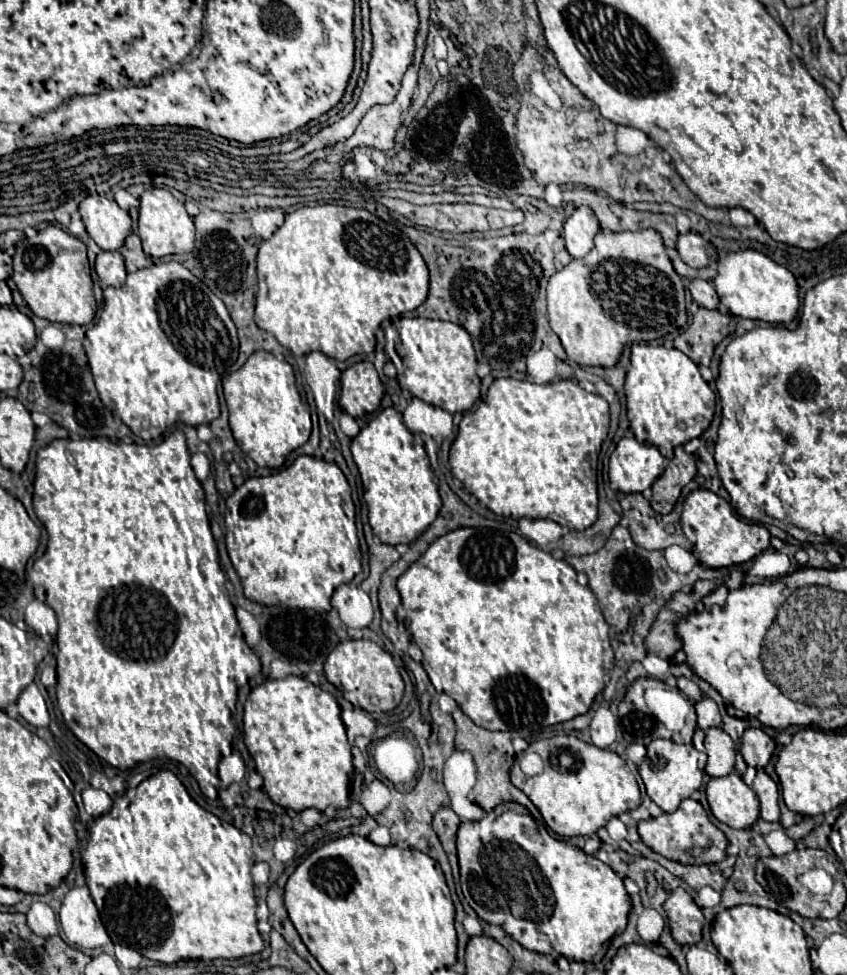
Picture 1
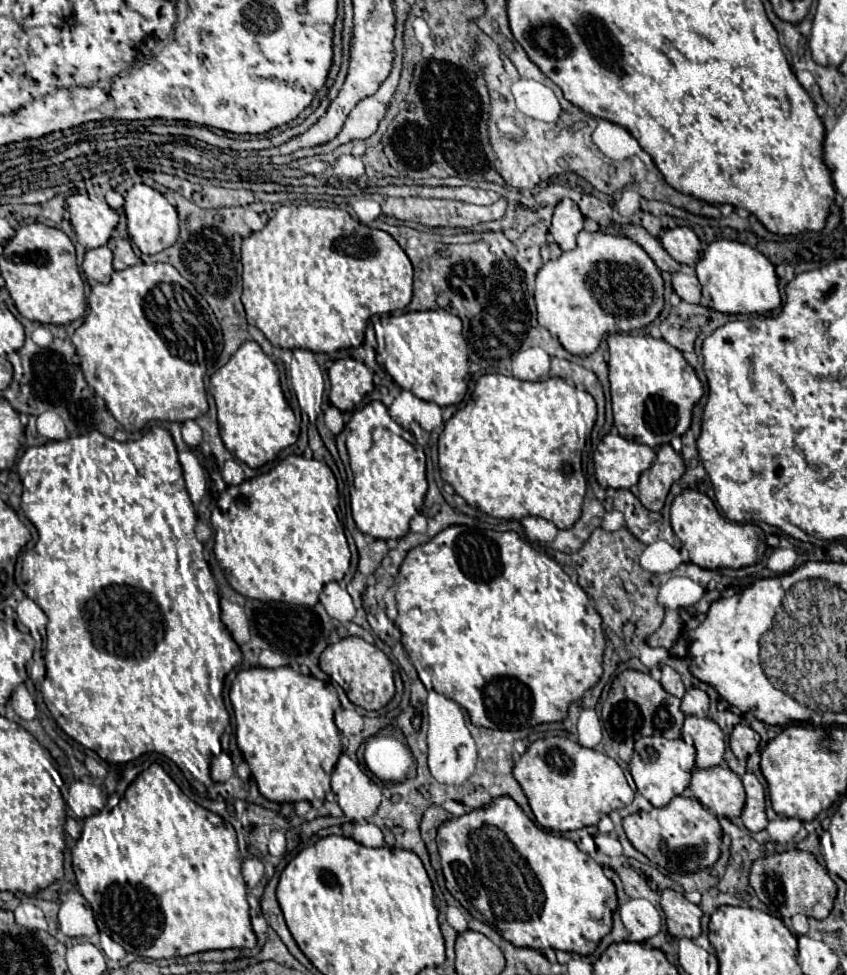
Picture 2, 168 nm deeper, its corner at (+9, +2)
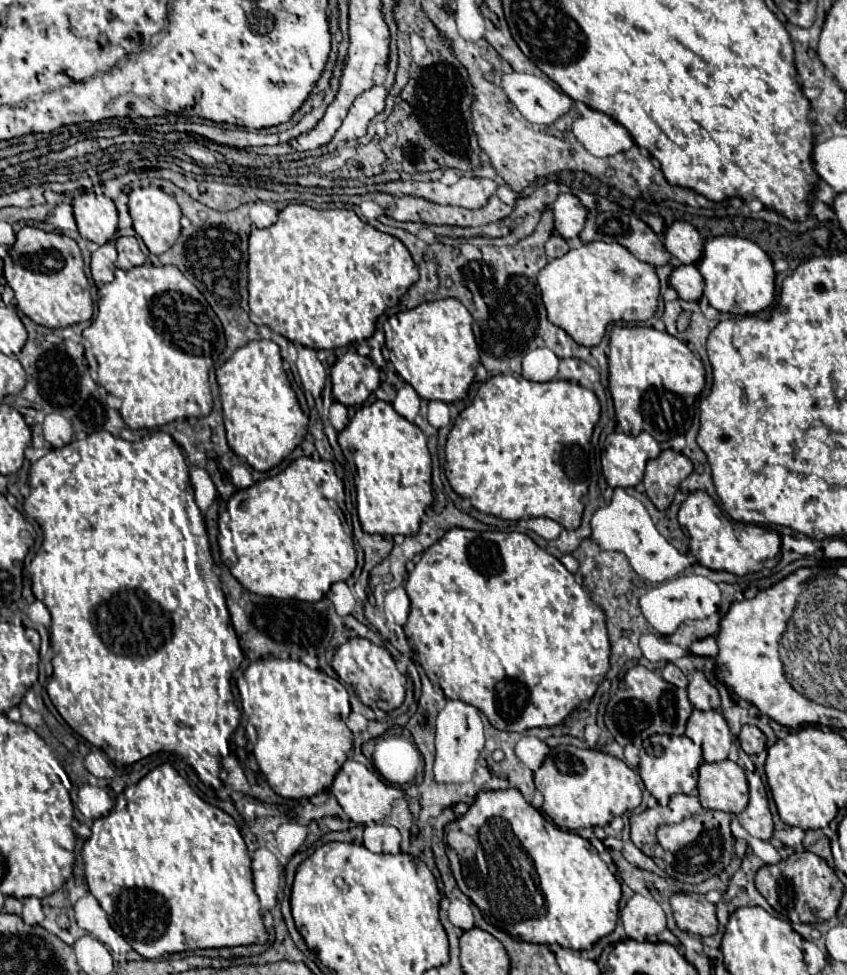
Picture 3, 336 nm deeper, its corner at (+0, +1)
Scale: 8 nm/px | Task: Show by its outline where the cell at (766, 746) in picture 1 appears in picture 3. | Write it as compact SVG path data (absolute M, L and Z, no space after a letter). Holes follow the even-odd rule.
M744 725L740 735L738 735L738 741L740 741L740 747L748 753L748 755L756 755L760 751L766 749L766 737L764 733L754 727L754 725Z

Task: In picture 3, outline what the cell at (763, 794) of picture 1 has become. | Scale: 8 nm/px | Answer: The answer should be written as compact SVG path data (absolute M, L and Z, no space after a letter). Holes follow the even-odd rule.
M747 772L747 780L750 783L750 801L742 813L738 813L740 825L756 839L768 841L774 833L772 815L768 809L768 797L762 779L756 772Z

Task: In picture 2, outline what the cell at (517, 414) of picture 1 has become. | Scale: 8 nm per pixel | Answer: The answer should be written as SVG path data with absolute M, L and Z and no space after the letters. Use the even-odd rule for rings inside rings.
M483 374L477 380L473 398L457 410L439 436L439 470L459 496L473 508L495 518L525 518L539 516L553 522L557 528L571 528L583 508L585 476L581 456L585 442L593 430L597 406L589 392L569 386L563 378L539 382L523 382L503 374Z

